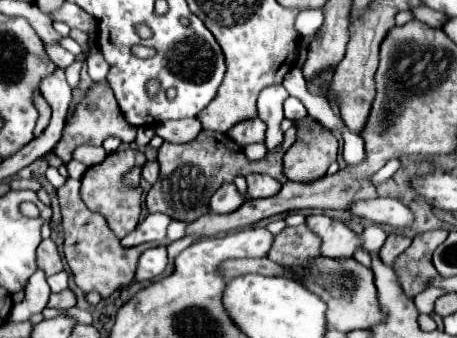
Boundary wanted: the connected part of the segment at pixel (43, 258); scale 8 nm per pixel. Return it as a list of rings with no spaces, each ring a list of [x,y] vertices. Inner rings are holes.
[[[52,240],[42,242],[36,254],[38,254],[38,266],[46,272],[46,276],[52,276],[52,274],[64,270],[62,258],[60,258],[60,254],[56,250],[56,244]]]

